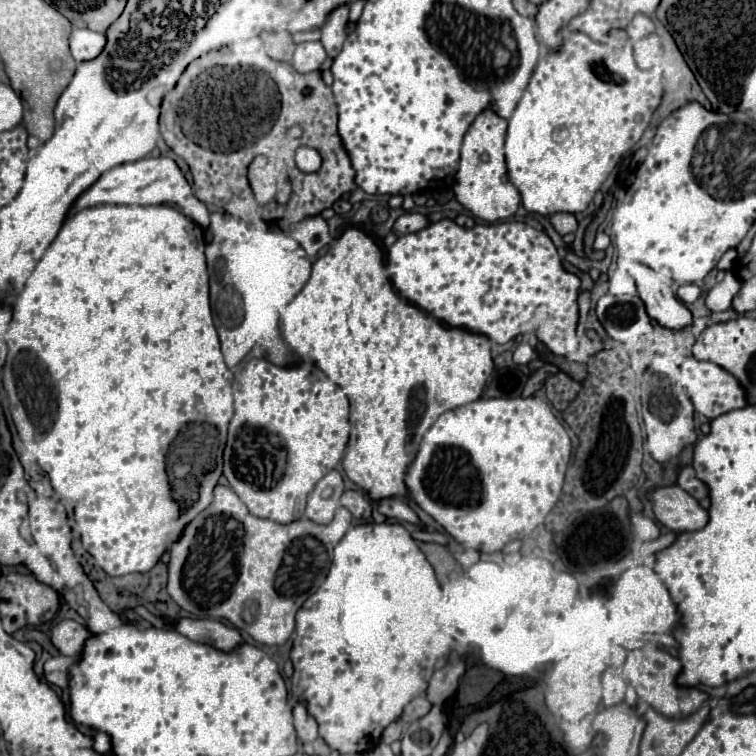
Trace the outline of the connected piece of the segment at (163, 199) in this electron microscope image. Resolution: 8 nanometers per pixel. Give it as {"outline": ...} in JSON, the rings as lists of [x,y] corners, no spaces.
{"outline":[[[146,157],[146,159],[140,159],[140,161],[124,163],[124,165],[118,165],[118,167],[110,169],[88,191],[84,191],[76,199],[70,215],[74,215],[76,211],[80,211],[84,207],[94,207],[94,205],[102,205],[102,203],[110,203],[110,205],[158,205],[158,203],[168,203],[168,205],[182,207],[184,213],[190,219],[194,219],[196,223],[200,223],[202,227],[208,227],[208,223],[210,223],[210,213],[208,213],[206,205],[192,195],[192,187],[188,185],[188,181],[182,175],[176,161],[170,159],[170,157]]]}

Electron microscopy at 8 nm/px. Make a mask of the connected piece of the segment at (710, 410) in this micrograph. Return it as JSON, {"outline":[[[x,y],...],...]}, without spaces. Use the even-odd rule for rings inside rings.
{"outline":[[[688,359],[684,363],[684,369],[680,375],[682,375],[682,381],[688,389],[692,403],[694,403],[694,409],[708,419],[714,419],[722,413],[728,413],[732,409],[742,409],[748,405],[748,399],[746,399],[746,393],[744,393],[740,381],[734,375],[730,375],[728,371],[724,371],[722,367],[718,367],[716,363]]]}

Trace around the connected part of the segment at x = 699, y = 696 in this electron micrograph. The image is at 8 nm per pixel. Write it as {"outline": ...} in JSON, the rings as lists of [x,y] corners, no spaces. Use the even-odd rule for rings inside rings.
{"outline":[[[642,647],[628,653],[626,663],[622,667],[622,675],[628,679],[628,683],[636,689],[638,697],[646,701],[650,707],[660,711],[666,717],[686,717],[692,711],[696,711],[702,701],[708,699],[706,693],[698,689],[684,689],[676,685],[676,675],[680,673],[680,661],[672,657],[668,651],[662,651],[658,647]]]}

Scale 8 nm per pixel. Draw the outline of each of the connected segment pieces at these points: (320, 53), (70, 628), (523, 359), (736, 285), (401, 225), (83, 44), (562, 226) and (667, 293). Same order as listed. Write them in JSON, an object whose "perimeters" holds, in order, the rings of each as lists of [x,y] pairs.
{"perimeters":[[[[306,41],[296,47],[292,65],[300,73],[312,73],[312,71],[320,69],[324,59],[326,59],[326,51],[324,51],[322,43],[320,41]]],[[[66,619],[58,625],[54,625],[52,629],[52,643],[56,645],[56,649],[62,655],[70,655],[70,657],[80,657],[84,643],[92,637],[92,633],[88,631],[88,627]]],[[[522,343],[516,351],[514,351],[514,363],[530,363],[530,359],[532,359],[532,347],[530,345],[526,345],[526,343]]],[[[732,271],[726,273],[726,277],[722,279],[722,283],[714,285],[708,295],[706,295],[706,307],[710,311],[726,311],[732,305],[732,299],[736,295],[736,291],[742,287],[742,283],[732,275]]],[[[404,213],[396,223],[394,223],[394,231],[398,235],[408,235],[408,233],[416,233],[422,231],[424,227],[428,227],[430,221],[426,215],[422,213]]],[[[72,29],[70,51],[78,63],[100,55],[100,51],[104,49],[104,43],[106,43],[104,33],[96,33],[90,29]]],[[[554,213],[550,217],[550,223],[552,227],[560,233],[560,235],[566,235],[566,233],[574,233],[576,227],[578,227],[578,221],[572,213]]],[[[632,263],[628,271],[636,281],[638,295],[644,301],[646,313],[652,321],[674,331],[682,331],[692,325],[690,309],[668,289],[668,285],[652,269],[640,263]]]]}

